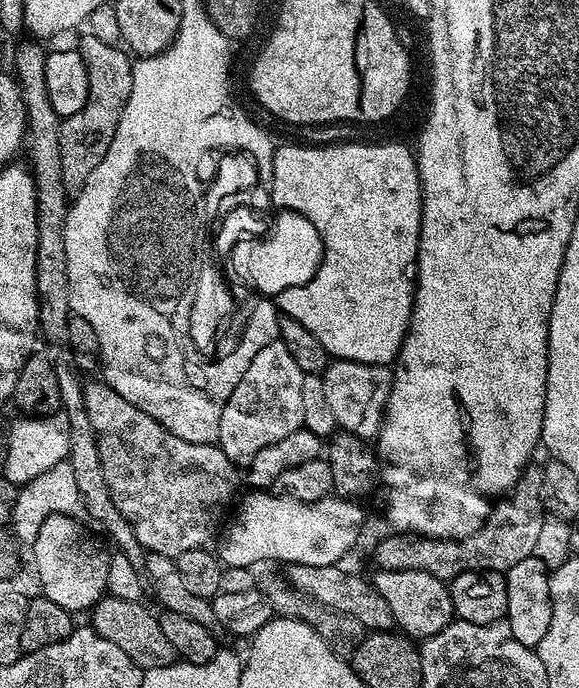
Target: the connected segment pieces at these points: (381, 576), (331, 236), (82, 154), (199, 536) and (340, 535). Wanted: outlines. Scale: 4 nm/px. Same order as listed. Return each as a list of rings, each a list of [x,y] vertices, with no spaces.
[[[382,568],[375,574],[377,576],[371,577],[371,584],[386,600],[386,606],[390,606],[393,625],[403,635],[423,642],[429,636],[438,634],[438,630],[442,630],[446,625],[452,623],[454,619],[452,599],[445,581],[434,578],[434,574],[426,574],[422,570],[399,572]]]
[[[278,148],[272,153],[272,171],[270,173],[270,200],[276,203],[277,209],[288,209],[304,215],[314,224],[314,229],[321,235],[321,242],[324,243],[324,257],[317,272],[304,285],[291,286],[282,290],[280,295],[275,297],[274,303],[281,313],[306,326],[318,342],[328,351],[329,357],[337,360],[349,360],[350,362],[366,362],[367,364],[391,365],[400,355],[400,347],[404,344],[404,335],[408,332],[408,323],[412,321],[412,307],[416,297],[416,255],[418,254],[418,242],[422,230],[422,190],[420,189],[420,175],[416,165],[415,155],[403,148],[341,148],[339,151],[315,152],[300,151],[299,148],[285,148],[283,151]]]
[[[87,34],[81,36],[78,51],[82,62],[86,62],[86,78],[90,82],[90,90],[86,98],[86,106],[82,106],[78,114],[70,114],[61,119],[58,134],[62,182],[68,194],[79,192],[86,178],[90,178],[90,170],[97,168],[98,162],[106,158],[106,150],[110,150],[110,142],[114,142],[114,134],[122,118],[122,110],[130,98],[132,89],[133,57],[123,47],[107,44]]]
[[[103,379],[96,380],[83,383],[84,408],[96,434],[106,488],[138,542],[148,552],[173,558],[185,550],[207,547],[211,538],[213,541],[217,535],[222,516],[238,486],[237,465],[228,459],[219,445],[194,443],[190,438],[170,434],[161,421],[138,410]]]
[[[252,490],[247,494],[236,517],[223,525],[218,536],[218,559],[221,565],[230,568],[252,568],[259,560],[281,560],[284,566],[340,564],[343,556],[355,546],[364,524],[364,512],[352,498],[329,494],[307,504],[293,496],[268,496],[272,494],[264,490]]]

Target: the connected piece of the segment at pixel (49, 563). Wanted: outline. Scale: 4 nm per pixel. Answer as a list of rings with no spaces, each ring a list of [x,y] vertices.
[[[59,512],[38,530],[38,534],[30,541],[32,560],[36,563],[36,576],[40,579],[42,595],[50,598],[50,602],[58,602],[62,610],[79,614],[87,613],[94,607],[108,591],[106,570],[108,569],[109,549],[100,548],[96,540],[91,540],[80,529],[76,520],[71,520],[71,515]]]

